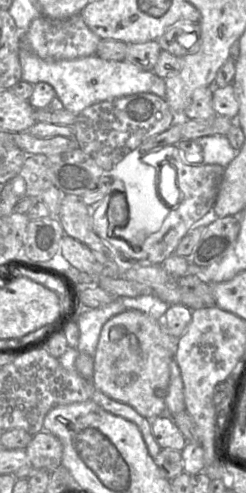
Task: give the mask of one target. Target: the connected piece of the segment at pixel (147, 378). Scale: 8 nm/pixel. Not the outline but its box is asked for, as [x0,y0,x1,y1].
[93,310,177,419]

